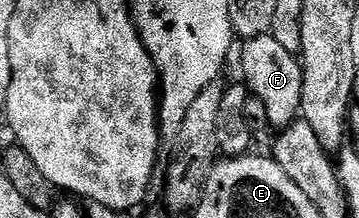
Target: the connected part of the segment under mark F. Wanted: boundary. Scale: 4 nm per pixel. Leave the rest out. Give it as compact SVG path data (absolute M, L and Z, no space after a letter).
M261 35L247 39L242 46L242 75L249 94L264 101L268 109L270 127L281 129L289 127L299 118L302 109L302 65L295 52L284 49L273 35Z

